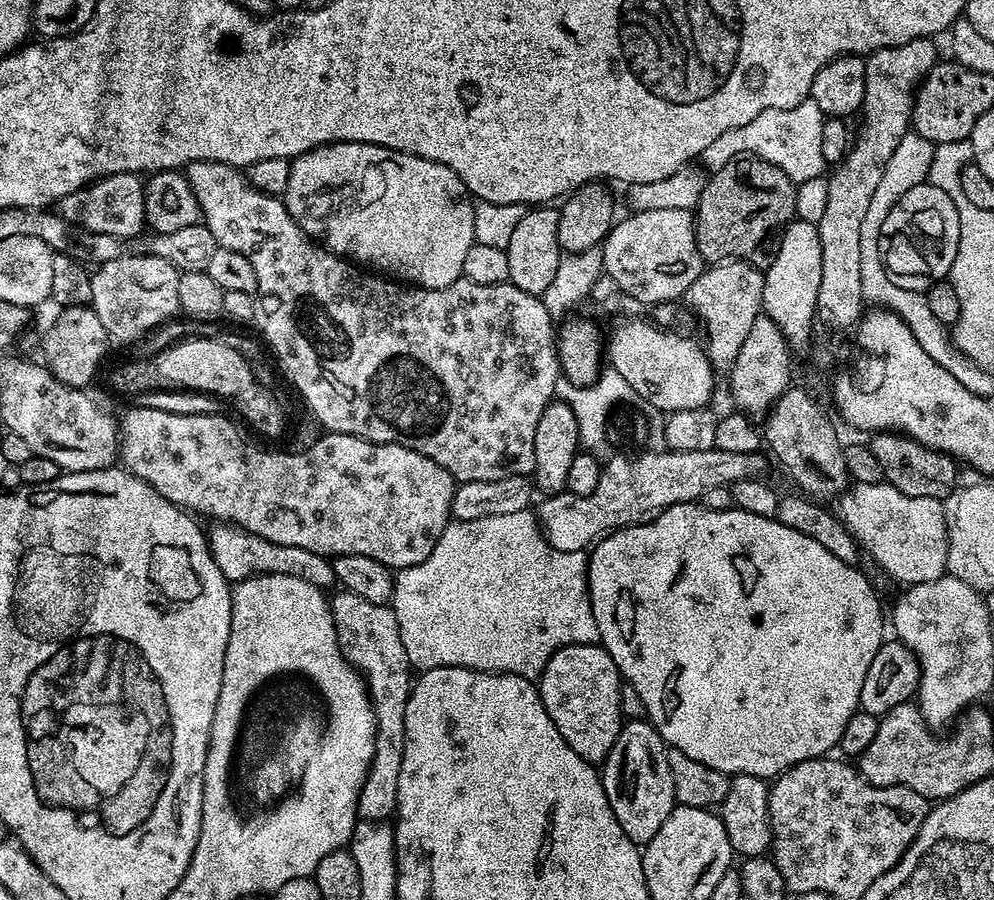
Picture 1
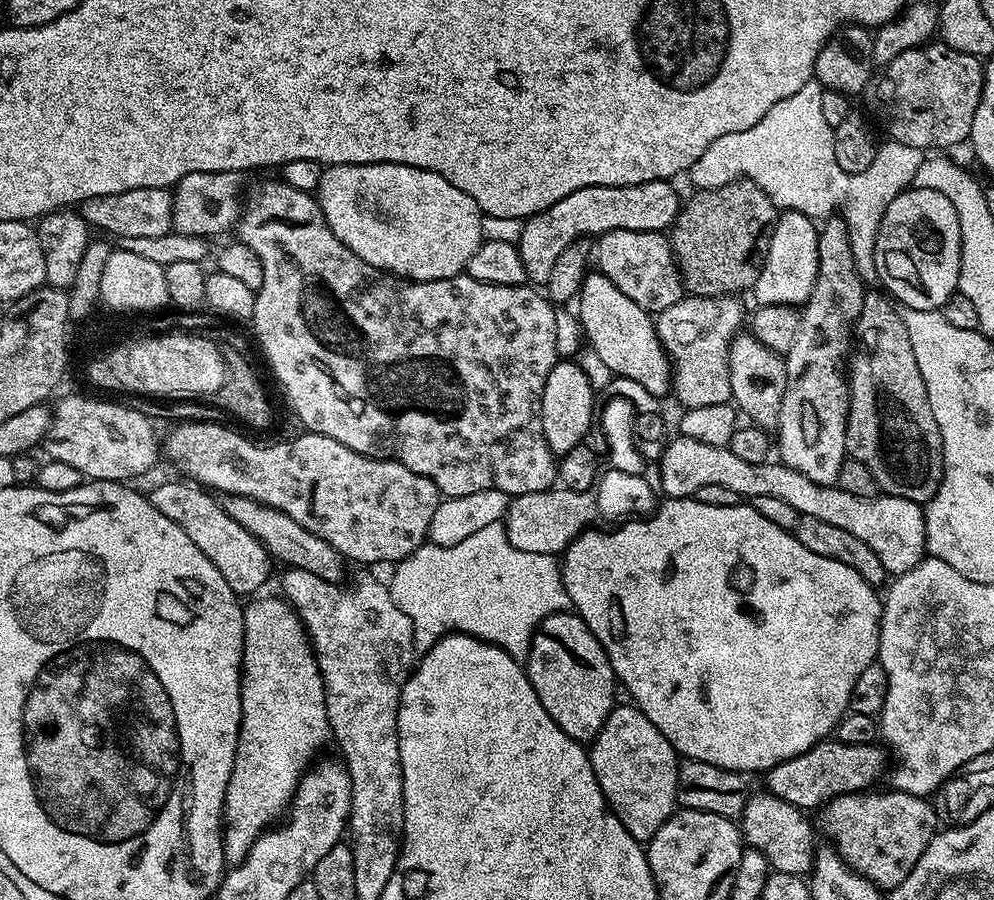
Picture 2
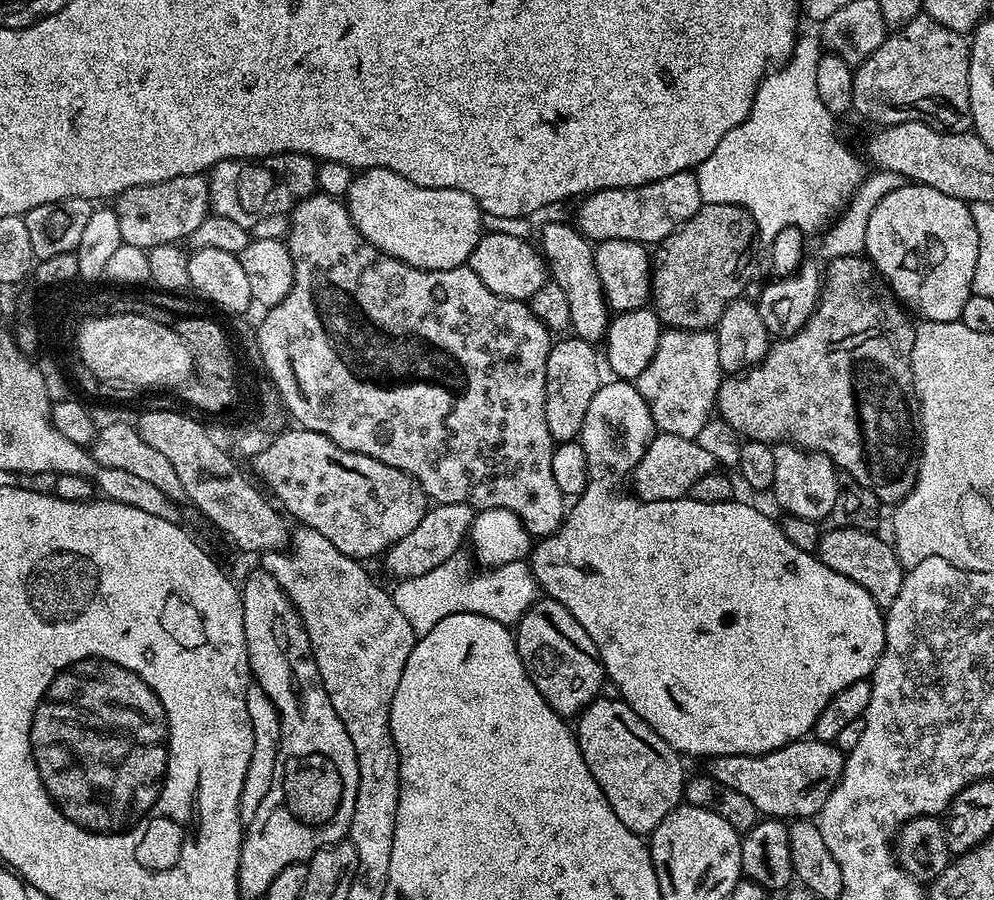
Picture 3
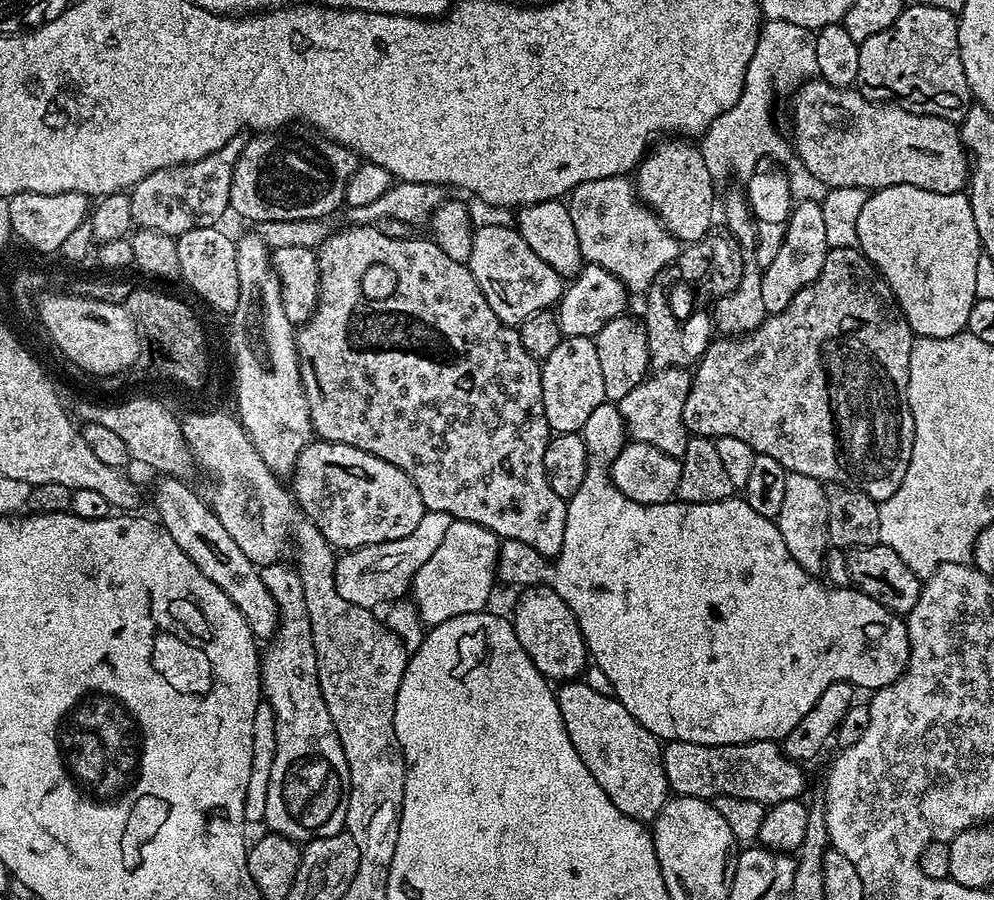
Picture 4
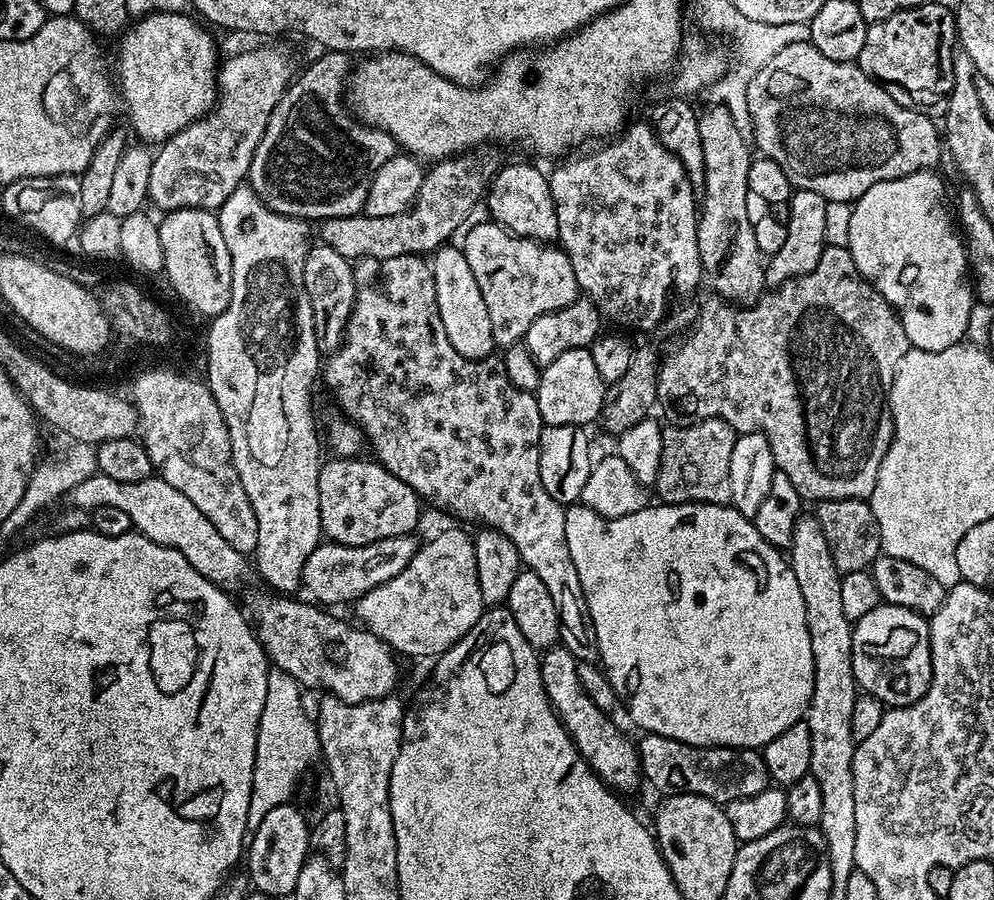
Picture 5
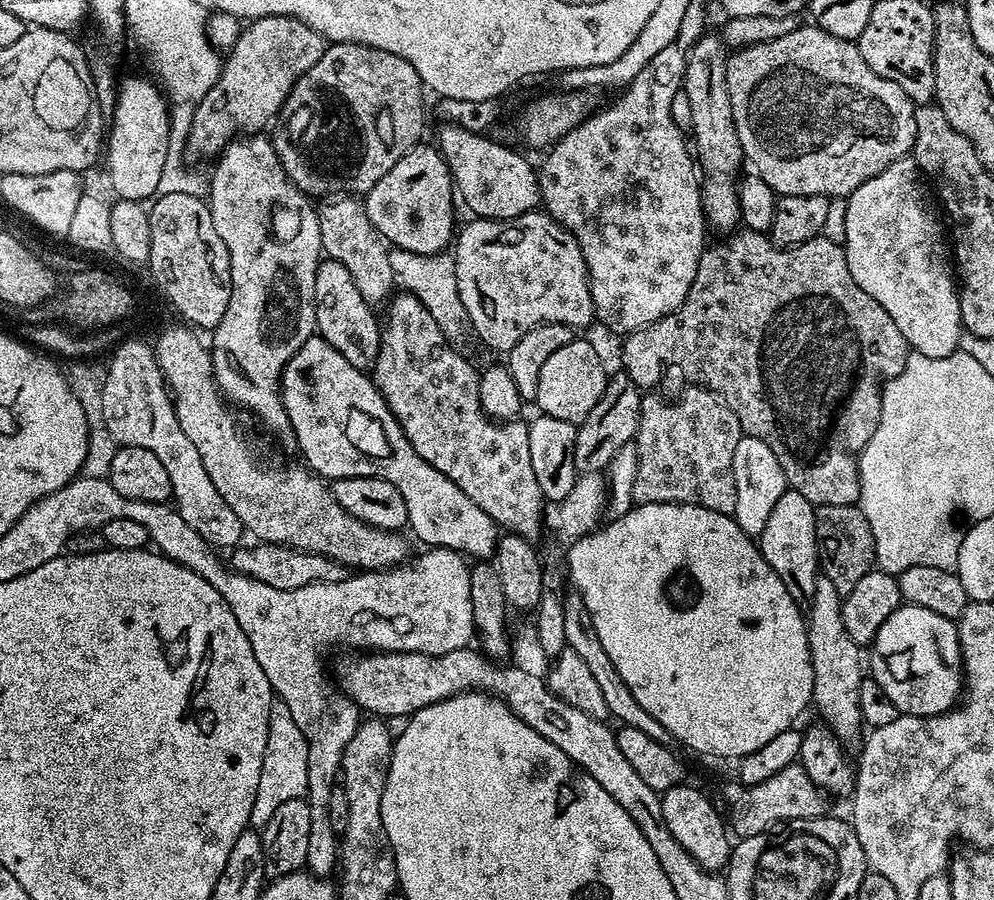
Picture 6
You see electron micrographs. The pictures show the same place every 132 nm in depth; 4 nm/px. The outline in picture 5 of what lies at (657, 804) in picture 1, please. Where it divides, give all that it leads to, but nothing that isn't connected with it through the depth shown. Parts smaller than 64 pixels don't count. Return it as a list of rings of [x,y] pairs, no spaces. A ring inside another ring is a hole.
[[[563,646],[547,649],[540,656],[540,673],[542,686],[546,690],[546,698],[552,703],[556,717],[564,723],[568,737],[576,743],[576,748],[593,772],[617,793],[632,792],[642,784],[640,771],[640,753],[637,745],[624,737],[624,732],[611,719],[609,713],[594,706],[586,690],[582,690],[582,682],[578,678],[578,661],[570,650]]]

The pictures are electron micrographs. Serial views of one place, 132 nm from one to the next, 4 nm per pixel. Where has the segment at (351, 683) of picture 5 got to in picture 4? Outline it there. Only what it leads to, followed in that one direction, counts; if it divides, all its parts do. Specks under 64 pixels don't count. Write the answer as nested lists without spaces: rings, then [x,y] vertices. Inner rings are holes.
[[[161,475],[156,484],[156,512],[158,523],[167,530],[170,538],[178,542],[182,554],[238,606],[242,618],[250,626],[252,635],[257,641],[267,642],[271,640],[277,624],[280,623],[280,615],[276,609],[274,598],[270,598],[270,590],[266,590],[266,582],[262,582],[260,568],[242,554],[242,549],[234,543],[234,538],[230,538],[230,533],[218,522],[218,518],[212,512],[209,501],[204,500],[191,488],[184,484],[183,479]]]

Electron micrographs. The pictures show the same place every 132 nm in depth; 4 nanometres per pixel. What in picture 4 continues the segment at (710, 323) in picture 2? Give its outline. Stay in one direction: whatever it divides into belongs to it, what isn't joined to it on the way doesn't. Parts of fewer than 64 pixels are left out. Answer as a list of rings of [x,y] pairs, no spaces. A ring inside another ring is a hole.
[[[687,367],[653,371],[619,400],[618,407],[627,428],[627,435],[632,440],[654,446],[671,456],[683,456],[690,434],[684,425],[682,406],[686,406],[686,394],[690,392],[691,385],[692,377]]]

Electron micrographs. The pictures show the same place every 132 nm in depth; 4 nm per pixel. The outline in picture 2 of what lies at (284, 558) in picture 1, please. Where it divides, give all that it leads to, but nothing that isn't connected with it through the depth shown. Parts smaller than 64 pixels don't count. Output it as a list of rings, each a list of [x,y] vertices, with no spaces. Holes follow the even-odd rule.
[[[180,478],[175,479],[158,485],[150,492],[153,506],[162,510],[162,514],[166,514],[170,522],[186,530],[186,538],[190,538],[190,542],[194,542],[194,546],[198,546],[198,550],[202,550],[202,554],[206,554],[206,558],[210,558],[210,562],[218,566],[218,574],[226,578],[230,590],[238,594],[256,591],[259,593],[259,588],[267,582],[274,567],[274,561],[262,546],[262,542],[258,542],[258,538],[250,534],[250,530],[238,526],[238,522],[234,522],[234,518],[226,514],[223,503],[203,487]]]

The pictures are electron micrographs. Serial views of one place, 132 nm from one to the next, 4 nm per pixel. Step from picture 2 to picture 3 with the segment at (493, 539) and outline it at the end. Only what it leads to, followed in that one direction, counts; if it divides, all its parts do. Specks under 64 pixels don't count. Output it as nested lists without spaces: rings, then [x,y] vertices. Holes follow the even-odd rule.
[[[452,556],[442,562],[442,566],[434,566],[434,570],[418,574],[418,578],[399,581],[396,588],[391,589],[394,606],[402,610],[406,622],[410,622],[417,637],[434,630],[434,626],[438,626],[442,618],[463,612],[482,614],[486,618],[494,618],[494,622],[515,626],[526,614],[528,607],[536,603],[538,585],[531,567],[525,561],[506,562],[506,566],[480,570],[477,576],[468,576],[469,557],[465,556]]]

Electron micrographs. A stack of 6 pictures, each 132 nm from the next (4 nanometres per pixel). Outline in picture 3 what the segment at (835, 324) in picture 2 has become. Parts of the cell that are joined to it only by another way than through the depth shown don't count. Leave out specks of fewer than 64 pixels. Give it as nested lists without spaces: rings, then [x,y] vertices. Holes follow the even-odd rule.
[[[781,442],[773,447],[774,482],[771,491],[776,492],[776,500],[785,509],[787,515],[823,522],[831,517],[834,510],[834,498],[838,498],[840,476],[829,456],[820,452],[810,452],[806,448],[797,448],[795,444]]]

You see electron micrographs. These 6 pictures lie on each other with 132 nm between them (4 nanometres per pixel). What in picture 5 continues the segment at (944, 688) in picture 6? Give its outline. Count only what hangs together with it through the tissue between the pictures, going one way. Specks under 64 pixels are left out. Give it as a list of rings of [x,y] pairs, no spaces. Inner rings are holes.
[[[879,603],[852,625],[852,665],[857,685],[867,695],[876,696],[885,706],[909,708],[926,694],[932,684],[932,643],[928,633],[929,621],[920,613],[897,604]]]

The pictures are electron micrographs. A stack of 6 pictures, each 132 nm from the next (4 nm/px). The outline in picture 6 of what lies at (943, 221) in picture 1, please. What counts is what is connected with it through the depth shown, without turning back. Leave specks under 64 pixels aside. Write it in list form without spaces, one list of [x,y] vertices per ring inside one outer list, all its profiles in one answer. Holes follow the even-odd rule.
[[[911,158],[896,160],[890,166],[886,166],[886,170],[874,174],[874,178],[862,182],[862,186],[858,186],[858,190],[854,190],[846,197],[848,203],[846,206],[846,238],[842,247],[846,254],[846,266],[850,266],[850,274],[854,274],[854,282],[858,282],[858,286],[862,286],[862,290],[866,290],[866,294],[870,294],[870,298],[874,298],[874,302],[878,302],[878,306],[882,306],[882,310],[886,310],[886,314],[890,314],[890,318],[894,318],[894,326],[898,326],[898,330],[902,330],[902,338],[906,338],[909,349],[912,352],[922,353],[926,358],[946,358],[951,352],[959,349],[959,340],[962,335],[960,293],[958,280],[954,275],[954,264],[950,259],[950,244],[946,239],[945,225],[942,220],[942,225],[940,225],[940,220],[936,217],[937,209],[934,207],[930,196],[930,201],[928,201],[928,196],[924,193],[923,183],[925,184],[925,181],[922,179],[920,167]]]

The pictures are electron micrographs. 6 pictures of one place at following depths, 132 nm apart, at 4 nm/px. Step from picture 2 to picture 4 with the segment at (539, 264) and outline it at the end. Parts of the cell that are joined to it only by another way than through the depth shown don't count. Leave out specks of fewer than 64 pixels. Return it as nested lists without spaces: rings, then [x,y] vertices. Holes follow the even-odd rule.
[[[684,138],[665,140],[668,140],[665,144],[657,143],[635,169],[636,192],[640,201],[659,216],[671,236],[691,245],[713,231],[712,215],[718,212],[718,184],[710,170],[706,170],[706,162],[695,143]]]

